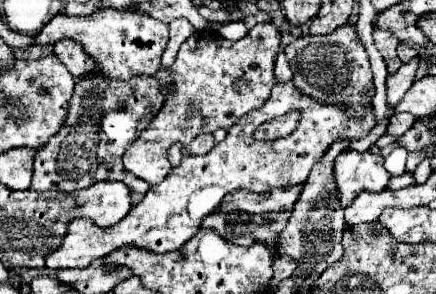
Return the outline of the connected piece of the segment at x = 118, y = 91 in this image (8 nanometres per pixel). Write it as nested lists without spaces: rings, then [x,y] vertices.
[[[97,71],[97,77],[77,81],[69,105],[69,117],[61,127],[61,133],[57,133],[45,149],[37,149],[31,189],[71,193],[99,181],[123,181],[129,189],[133,189],[133,193],[147,193],[149,185],[125,171],[121,155],[139,139],[141,131],[161,111],[161,107],[163,93],[155,77],[109,81],[109,77]]]

